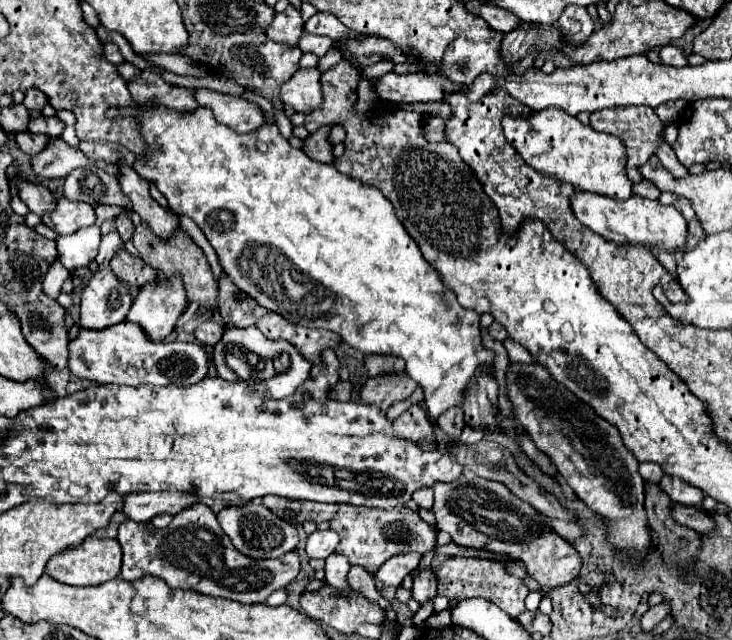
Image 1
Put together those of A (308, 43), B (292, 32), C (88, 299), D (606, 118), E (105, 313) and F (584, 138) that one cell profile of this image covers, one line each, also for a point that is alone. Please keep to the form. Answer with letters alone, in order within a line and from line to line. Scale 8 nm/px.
A
B
C E
D
F

